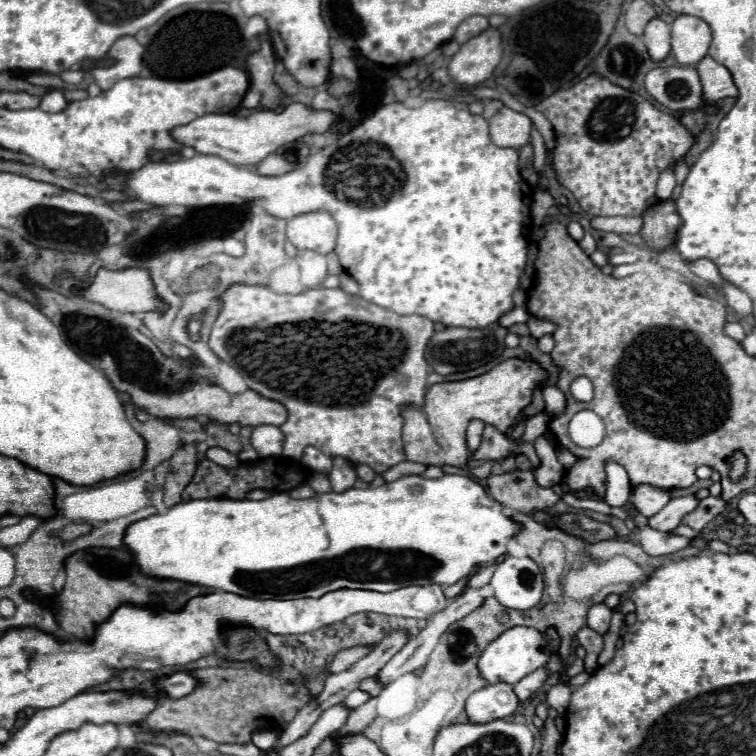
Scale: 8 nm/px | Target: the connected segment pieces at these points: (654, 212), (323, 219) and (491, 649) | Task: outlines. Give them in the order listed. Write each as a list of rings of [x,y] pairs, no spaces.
[[[654,201],[644,211],[642,217],[644,217],[642,237],[648,241],[650,249],[654,251],[668,249],[668,245],[676,241],[680,217],[672,201]]]
[[[324,211],[292,217],[286,225],[286,237],[296,249],[312,249],[322,255],[334,251],[336,235],[336,221]]]
[[[512,627],[508,631],[504,631],[496,641],[492,641],[484,653],[478,659],[478,669],[480,675],[488,681],[488,683],[518,683],[522,677],[526,677],[528,673],[532,673],[538,667],[544,667],[548,663],[548,659],[552,657],[554,649],[548,643],[546,635],[542,635],[538,629],[534,627]]]

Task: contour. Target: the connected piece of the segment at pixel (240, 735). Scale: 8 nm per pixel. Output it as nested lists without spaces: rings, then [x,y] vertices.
[[[230,667],[194,669],[192,675],[200,681],[194,693],[182,699],[160,697],[158,707],[144,721],[150,729],[180,731],[190,737],[206,737],[216,743],[246,745],[252,741],[252,733],[262,727],[286,727],[292,717],[296,717],[296,713],[310,701],[306,679],[280,683],[276,675],[260,669]]]

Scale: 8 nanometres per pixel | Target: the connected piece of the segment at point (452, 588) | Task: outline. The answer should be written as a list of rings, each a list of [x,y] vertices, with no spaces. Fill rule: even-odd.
[[[472,571],[468,577],[460,579],[458,583],[444,587],[444,595],[446,595],[446,599],[454,599],[454,597],[458,597],[458,595],[460,595],[460,593],[466,589],[466,585],[468,585],[468,581],[470,581],[470,577],[472,577],[472,575],[474,575],[474,571]]]

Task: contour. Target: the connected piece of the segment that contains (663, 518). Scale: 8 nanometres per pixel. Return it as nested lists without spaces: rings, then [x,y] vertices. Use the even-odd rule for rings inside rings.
[[[688,495],[688,497],[676,497],[676,499],[670,499],[670,503],[658,511],[656,515],[652,515],[648,519],[648,525],[656,531],[674,531],[682,517],[690,511],[694,511],[698,505],[698,499],[694,495]]]

